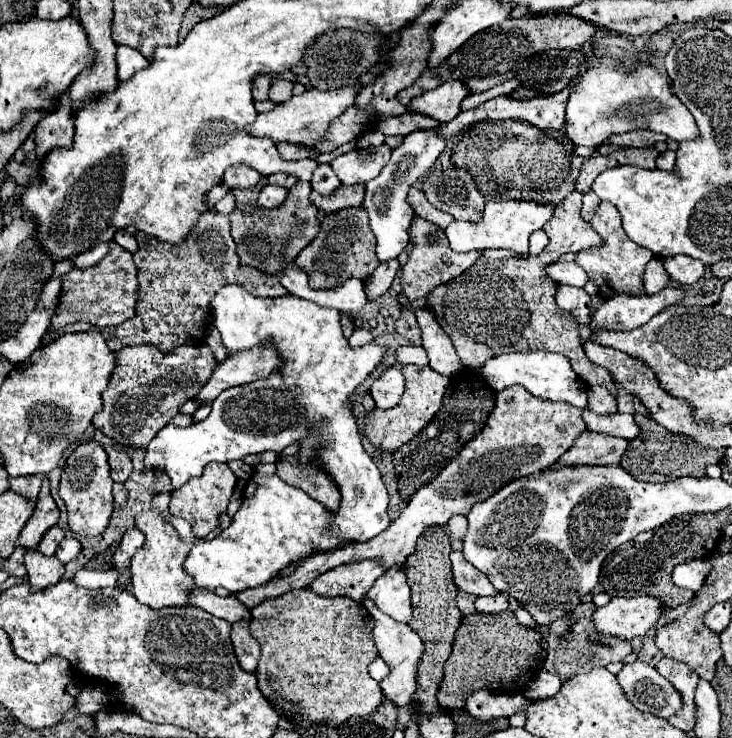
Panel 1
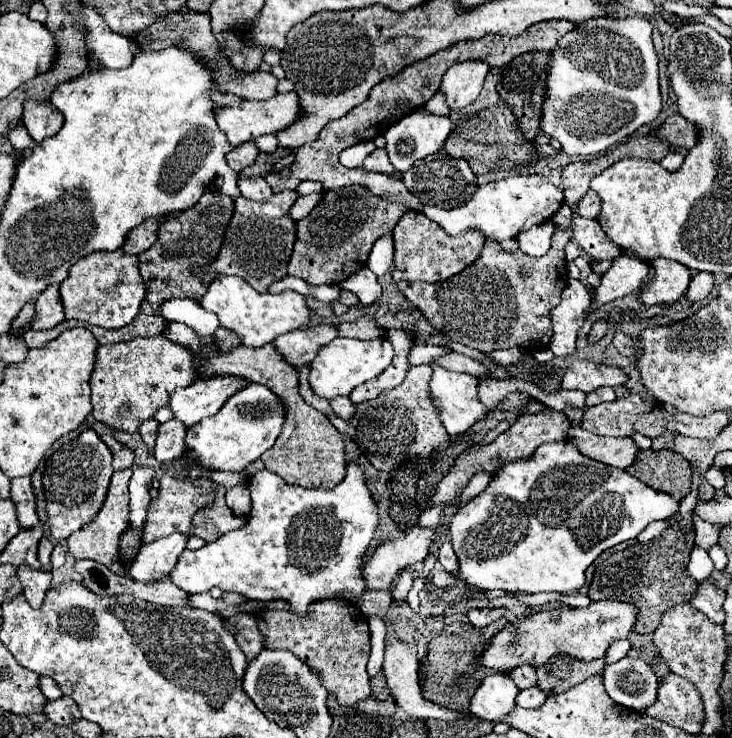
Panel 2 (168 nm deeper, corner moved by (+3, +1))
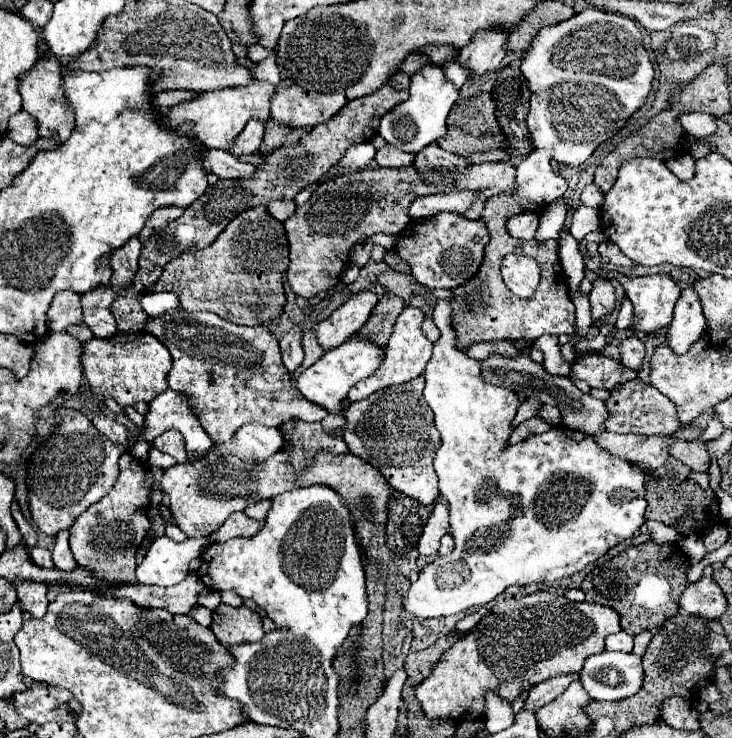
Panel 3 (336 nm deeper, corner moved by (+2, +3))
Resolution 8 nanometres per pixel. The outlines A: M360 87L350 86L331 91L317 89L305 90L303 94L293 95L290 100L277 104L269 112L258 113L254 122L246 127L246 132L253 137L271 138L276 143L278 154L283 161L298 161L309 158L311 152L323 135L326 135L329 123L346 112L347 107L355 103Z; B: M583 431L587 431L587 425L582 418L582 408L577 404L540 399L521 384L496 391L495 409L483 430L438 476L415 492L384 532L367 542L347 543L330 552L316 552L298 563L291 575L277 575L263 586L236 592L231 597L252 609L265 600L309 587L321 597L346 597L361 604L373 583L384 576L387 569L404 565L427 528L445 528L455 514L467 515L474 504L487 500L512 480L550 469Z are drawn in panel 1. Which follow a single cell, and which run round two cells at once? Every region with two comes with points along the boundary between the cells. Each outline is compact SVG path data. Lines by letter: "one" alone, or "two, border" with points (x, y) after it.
A: two, border (276, 143), (279, 141), (301, 143), (312, 151)
B: two, border (387, 568), (377, 558), (350, 561), (325, 571), (309, 586)

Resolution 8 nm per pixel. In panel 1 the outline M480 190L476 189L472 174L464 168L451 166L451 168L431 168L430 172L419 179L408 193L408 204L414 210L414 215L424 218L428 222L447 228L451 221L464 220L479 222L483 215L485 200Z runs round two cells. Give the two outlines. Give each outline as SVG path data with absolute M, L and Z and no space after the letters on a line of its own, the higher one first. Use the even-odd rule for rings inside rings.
M451 166L451 168L431 168L430 172L419 179L417 183L419 190L425 196L425 199L435 206L437 210L451 214L455 220L464 220L468 222L479 222L483 215L485 200L483 200L480 190L476 189L472 174L464 168Z
M418 185L412 186L410 193L408 193L408 204L411 205L411 209L414 210L414 215L424 218L428 222L440 226L440 228L447 228L449 223L453 221L451 214L446 214L437 210L435 206L431 205L429 201L425 199L423 193L420 192Z

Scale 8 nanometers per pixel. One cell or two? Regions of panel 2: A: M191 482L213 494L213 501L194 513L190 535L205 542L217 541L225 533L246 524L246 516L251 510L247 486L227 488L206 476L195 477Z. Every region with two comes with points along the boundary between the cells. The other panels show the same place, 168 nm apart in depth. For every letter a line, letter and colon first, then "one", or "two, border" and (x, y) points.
A: two, border (227, 488), (224, 493), (225, 504), (236, 515), (245, 518)

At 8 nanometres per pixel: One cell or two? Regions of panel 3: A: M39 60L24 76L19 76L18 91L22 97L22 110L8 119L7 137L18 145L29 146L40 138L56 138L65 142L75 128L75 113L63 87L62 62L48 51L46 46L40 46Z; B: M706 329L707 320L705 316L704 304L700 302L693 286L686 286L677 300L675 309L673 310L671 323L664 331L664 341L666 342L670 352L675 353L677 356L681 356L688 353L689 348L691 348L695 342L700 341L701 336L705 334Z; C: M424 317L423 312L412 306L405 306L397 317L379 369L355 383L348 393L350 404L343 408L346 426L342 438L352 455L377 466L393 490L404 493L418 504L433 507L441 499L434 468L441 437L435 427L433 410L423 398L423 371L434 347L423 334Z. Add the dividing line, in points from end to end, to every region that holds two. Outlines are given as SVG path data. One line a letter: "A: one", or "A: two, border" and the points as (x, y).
A: two, border (22, 110), (28, 112), (36, 120), (37, 132), (40, 137)
B: one
C: two, border (422, 376), (415, 376), (406, 382), (380, 388), (365, 398), (350, 403)

